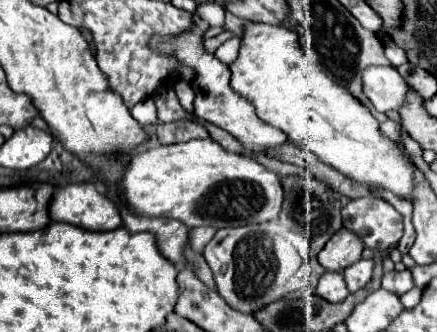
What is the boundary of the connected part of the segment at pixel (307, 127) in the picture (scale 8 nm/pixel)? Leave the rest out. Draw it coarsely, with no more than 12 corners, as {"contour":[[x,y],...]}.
{"contour":[[244,24],[232,88],[348,180],[412,202],[416,168],[296,32]]}

